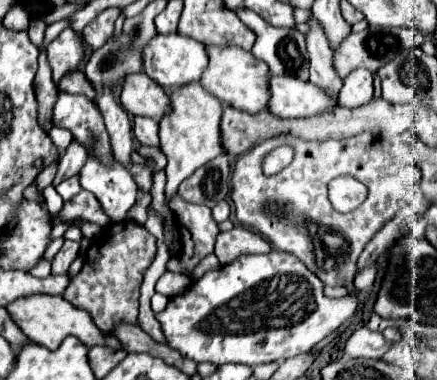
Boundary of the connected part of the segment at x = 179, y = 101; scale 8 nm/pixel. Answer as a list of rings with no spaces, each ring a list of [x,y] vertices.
[[[194,81],[192,85],[182,85],[180,89],[174,89],[168,97],[170,97],[172,109],[160,119],[160,129],[158,129],[160,149],[168,157],[168,165],[166,165],[168,183],[164,189],[166,207],[170,205],[172,197],[178,191],[178,185],[186,177],[190,177],[198,167],[202,167],[204,163],[208,163],[210,159],[222,153],[222,147],[220,147],[222,103],[214,95],[204,91],[198,81]]]

